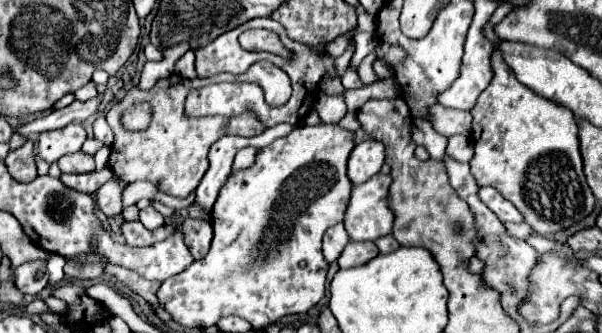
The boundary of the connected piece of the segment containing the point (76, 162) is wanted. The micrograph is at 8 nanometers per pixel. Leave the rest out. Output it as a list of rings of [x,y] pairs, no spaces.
[[[78,151],[74,155],[60,157],[58,167],[62,169],[62,173],[88,173],[94,171],[94,157]]]

